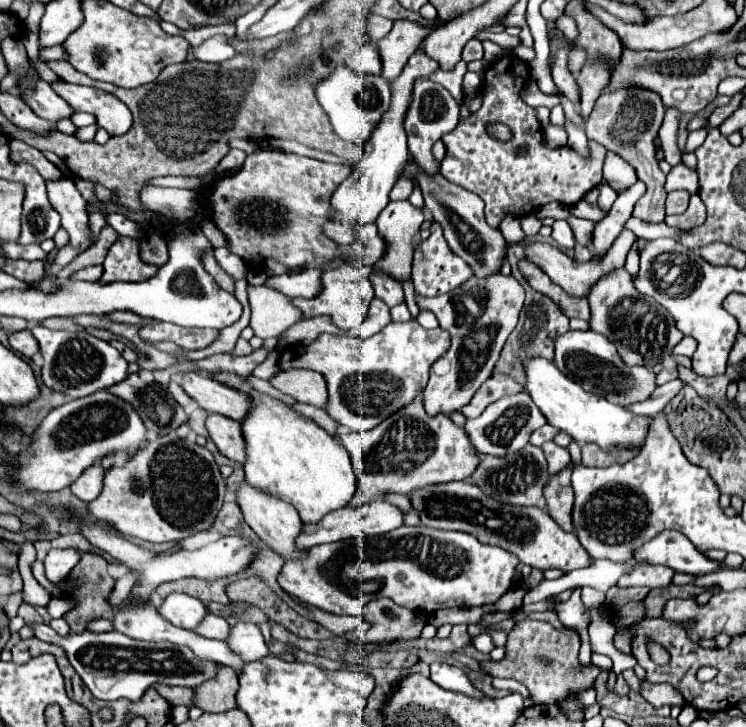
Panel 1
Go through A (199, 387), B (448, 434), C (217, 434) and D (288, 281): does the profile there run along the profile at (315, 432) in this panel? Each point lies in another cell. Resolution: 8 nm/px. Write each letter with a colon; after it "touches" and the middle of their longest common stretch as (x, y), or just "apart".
A: touches (236, 390)
B: touches (352, 467)
C: touches (244, 441)
D: apart

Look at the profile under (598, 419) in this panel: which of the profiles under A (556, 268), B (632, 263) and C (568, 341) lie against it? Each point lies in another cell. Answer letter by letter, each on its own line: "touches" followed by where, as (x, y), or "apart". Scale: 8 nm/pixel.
A: apart
B: apart
C: touches (584, 387)

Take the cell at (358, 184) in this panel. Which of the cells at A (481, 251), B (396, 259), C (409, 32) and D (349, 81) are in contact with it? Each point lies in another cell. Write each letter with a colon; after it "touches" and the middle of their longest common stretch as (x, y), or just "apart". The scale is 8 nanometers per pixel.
A: touches (403, 166)
B: touches (382, 210)
C: touches (404, 65)
D: touches (384, 117)

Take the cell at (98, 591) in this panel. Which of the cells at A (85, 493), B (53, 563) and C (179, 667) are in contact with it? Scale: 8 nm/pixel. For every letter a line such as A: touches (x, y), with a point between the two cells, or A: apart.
A: apart
B: touches (76, 564)
C: touches (77, 632)

